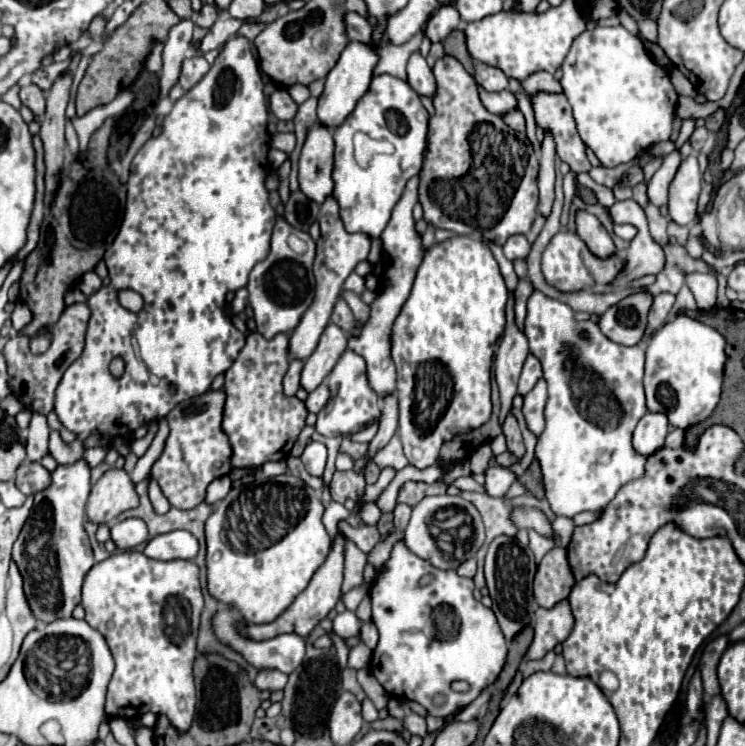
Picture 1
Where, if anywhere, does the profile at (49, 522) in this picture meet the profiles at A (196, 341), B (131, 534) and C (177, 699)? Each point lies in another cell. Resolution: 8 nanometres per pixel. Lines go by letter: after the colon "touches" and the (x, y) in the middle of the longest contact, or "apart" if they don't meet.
A: touches (71, 463)
B: apart
C: touches (83, 582)

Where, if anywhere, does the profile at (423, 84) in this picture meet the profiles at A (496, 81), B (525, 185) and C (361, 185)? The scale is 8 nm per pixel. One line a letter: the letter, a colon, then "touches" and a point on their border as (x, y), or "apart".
A: apart
B: touches (435, 80)
C: touches (412, 87)

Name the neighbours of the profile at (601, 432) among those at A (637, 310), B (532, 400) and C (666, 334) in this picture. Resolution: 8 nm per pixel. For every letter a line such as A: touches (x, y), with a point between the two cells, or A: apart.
A: touches (612, 339)
B: touches (544, 406)
C: touches (642, 380)

